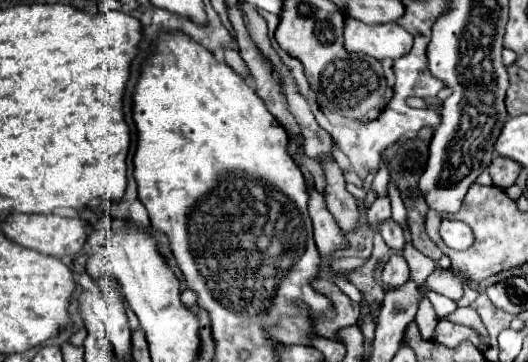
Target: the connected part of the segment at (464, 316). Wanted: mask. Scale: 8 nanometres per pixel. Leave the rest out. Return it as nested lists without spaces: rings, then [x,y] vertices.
[[[464,307],[464,309],[456,309],[456,311],[452,311],[450,315],[446,315],[446,317],[436,317],[438,321],[442,321],[442,319],[448,319],[448,321],[452,321],[452,323],[458,323],[458,325],[466,325],[466,327],[472,327],[472,329],[476,329],[476,331],[480,331],[484,337],[482,337],[482,341],[486,343],[486,345],[490,345],[490,337],[486,335],[486,327],[484,327],[484,323],[480,321],[480,317],[478,317],[478,313],[472,309],[472,307]]]

